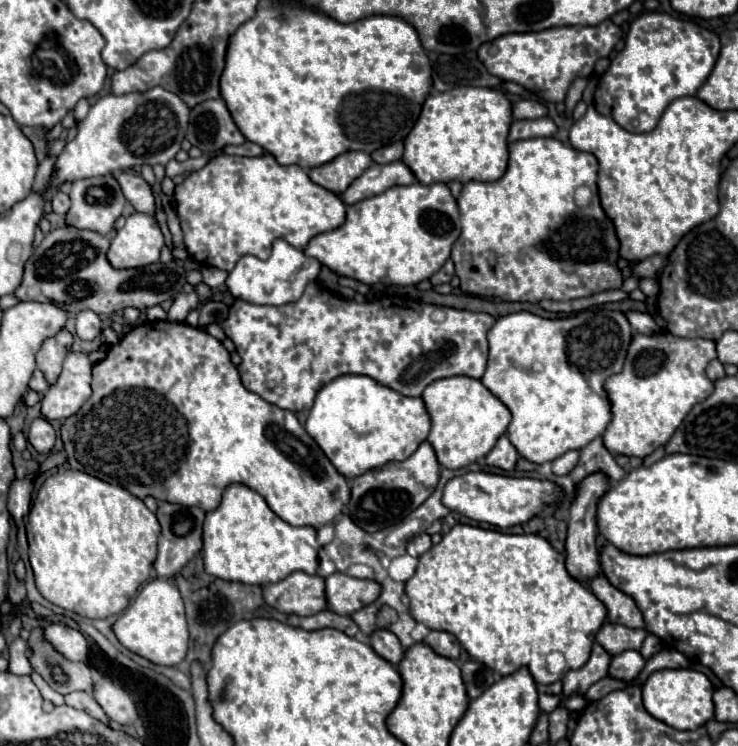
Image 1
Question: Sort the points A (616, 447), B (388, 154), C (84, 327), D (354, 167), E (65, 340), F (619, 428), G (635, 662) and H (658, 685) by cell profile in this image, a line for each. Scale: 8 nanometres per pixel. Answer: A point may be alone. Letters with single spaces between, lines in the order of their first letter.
A F
B
C
D
E
G
H

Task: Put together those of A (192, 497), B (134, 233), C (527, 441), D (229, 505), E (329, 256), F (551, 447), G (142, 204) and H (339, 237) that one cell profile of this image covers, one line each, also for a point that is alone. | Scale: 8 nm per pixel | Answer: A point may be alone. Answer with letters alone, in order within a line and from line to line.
A
B
C F
D
E H
G

